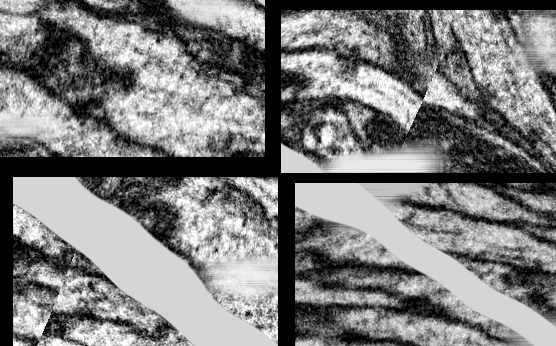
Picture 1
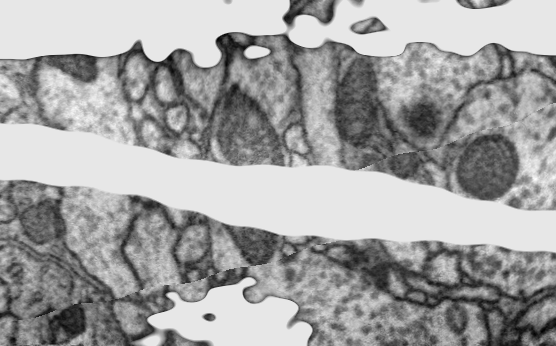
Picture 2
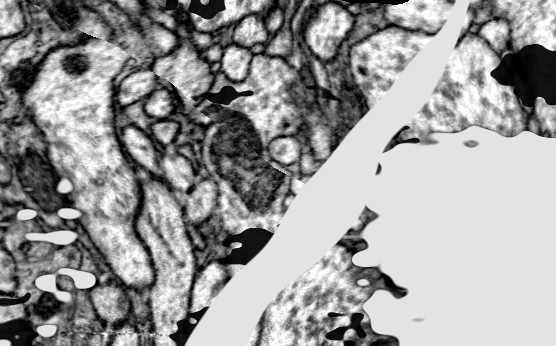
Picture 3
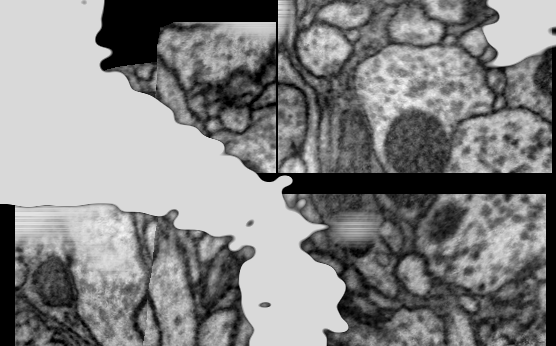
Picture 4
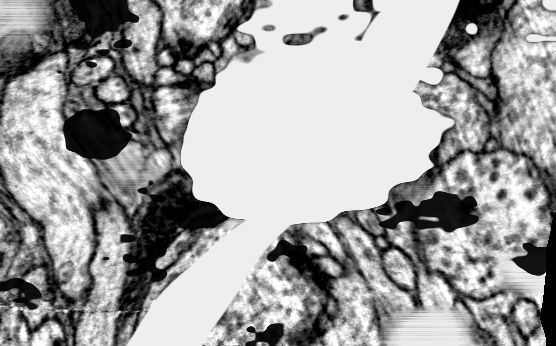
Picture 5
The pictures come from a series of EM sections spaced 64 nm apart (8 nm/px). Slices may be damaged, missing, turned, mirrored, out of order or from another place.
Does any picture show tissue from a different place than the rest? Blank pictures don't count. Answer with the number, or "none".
1

